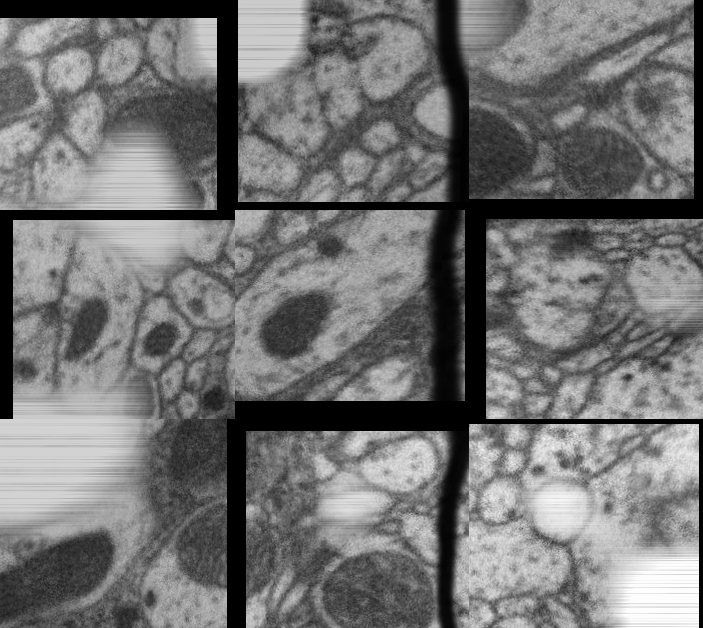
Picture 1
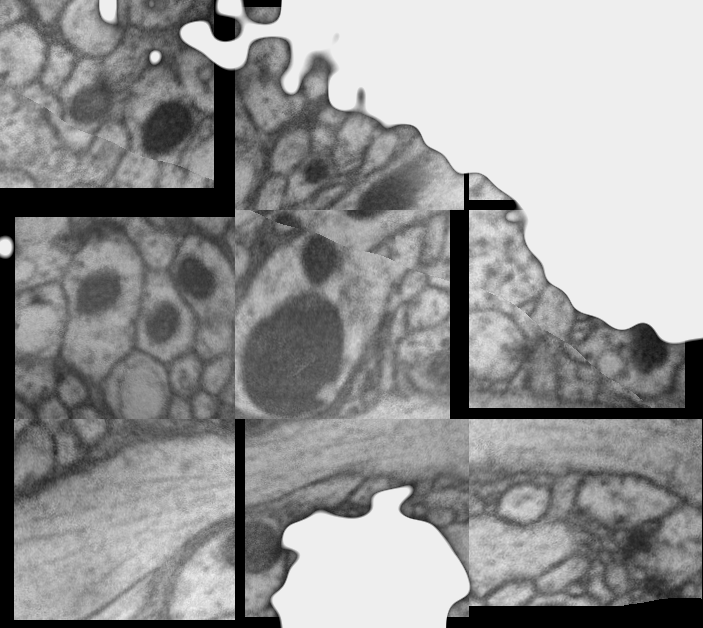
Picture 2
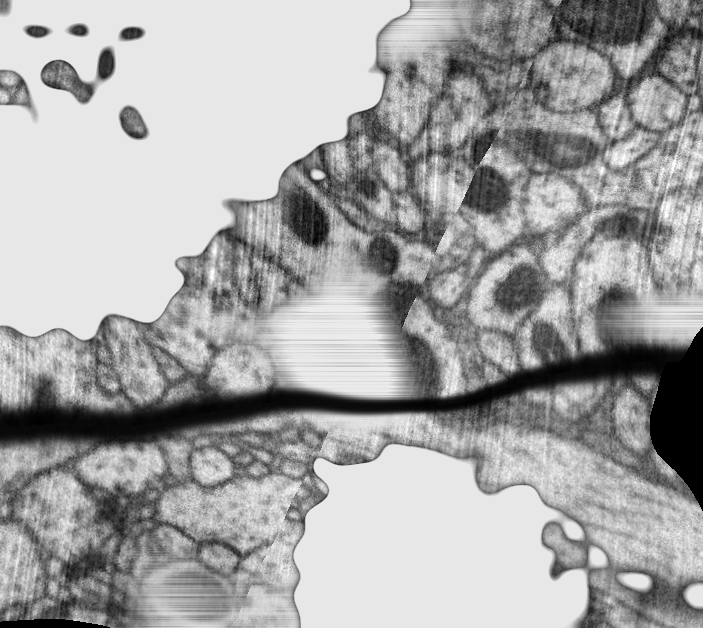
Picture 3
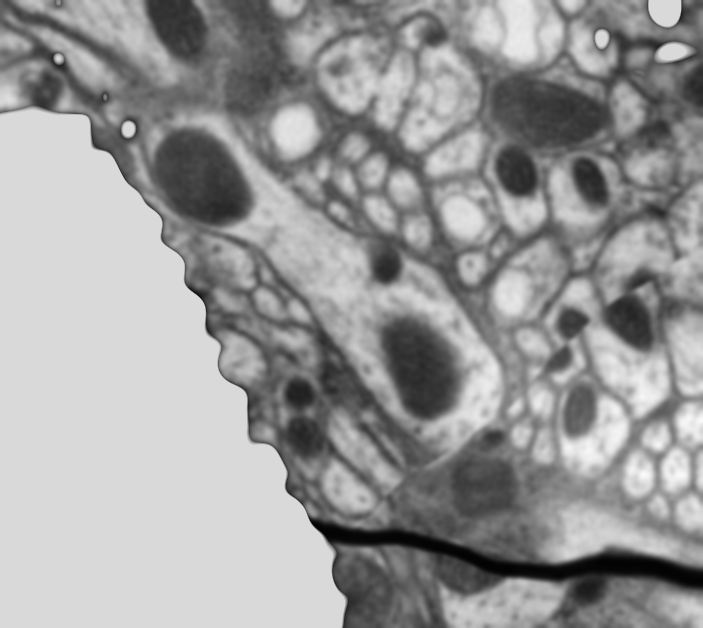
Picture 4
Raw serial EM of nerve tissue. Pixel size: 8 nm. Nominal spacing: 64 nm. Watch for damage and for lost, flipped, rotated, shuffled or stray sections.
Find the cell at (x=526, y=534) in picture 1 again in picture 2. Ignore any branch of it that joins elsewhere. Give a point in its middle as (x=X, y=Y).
(x=474, y=555)

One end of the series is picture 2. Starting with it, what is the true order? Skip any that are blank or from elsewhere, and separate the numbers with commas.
2, 3, 4, 1

